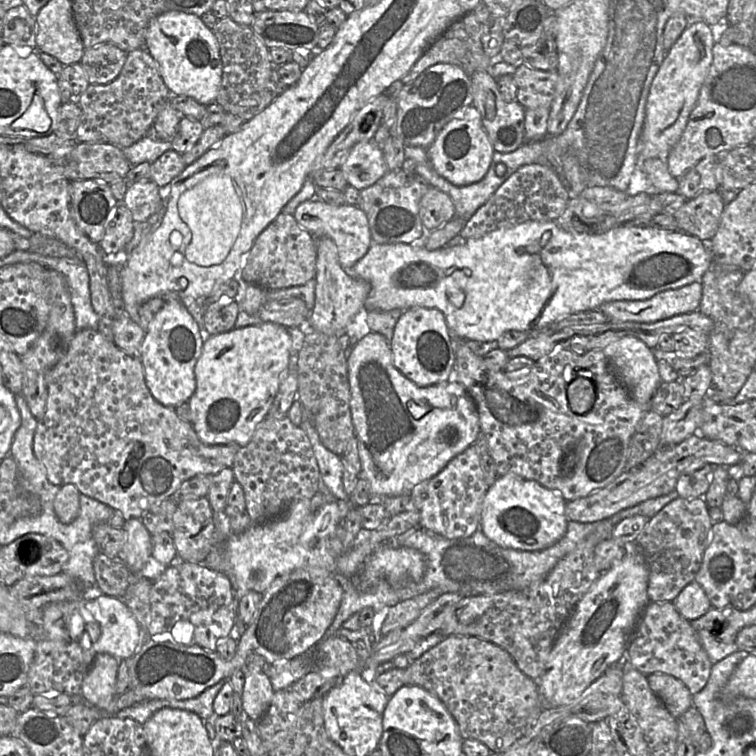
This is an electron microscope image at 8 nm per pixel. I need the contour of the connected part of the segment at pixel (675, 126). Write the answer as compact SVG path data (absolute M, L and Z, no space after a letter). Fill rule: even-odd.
M694 21L685 28L677 41L666 52L665 58L651 83L647 97L637 163L626 191L628 195L635 196L641 192L660 193L654 189L642 171L642 164L648 158L665 159L679 140L697 102L703 81L711 67L714 44L711 27L704 21Z

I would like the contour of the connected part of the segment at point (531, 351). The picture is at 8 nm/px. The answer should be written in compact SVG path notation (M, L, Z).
M569 328L561 331L539 331L530 334L521 344L506 351L509 358L526 356L537 361L560 348L568 348L573 335Z

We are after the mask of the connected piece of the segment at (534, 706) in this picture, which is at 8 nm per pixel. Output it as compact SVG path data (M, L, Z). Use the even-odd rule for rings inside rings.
M474 636L445 637L421 657L411 661L406 668L406 685L410 684L438 697L457 722L461 736L484 743L493 753L505 752L532 728L544 710L537 684L519 669L512 656L496 644Z

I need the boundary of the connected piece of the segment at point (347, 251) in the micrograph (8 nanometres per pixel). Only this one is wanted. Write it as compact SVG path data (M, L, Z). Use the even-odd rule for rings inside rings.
M314 198L299 204L292 215L297 223L310 232L315 239L328 237L334 241L339 262L344 270L352 269L365 256L372 244L367 215L359 206L350 204L334 206Z

